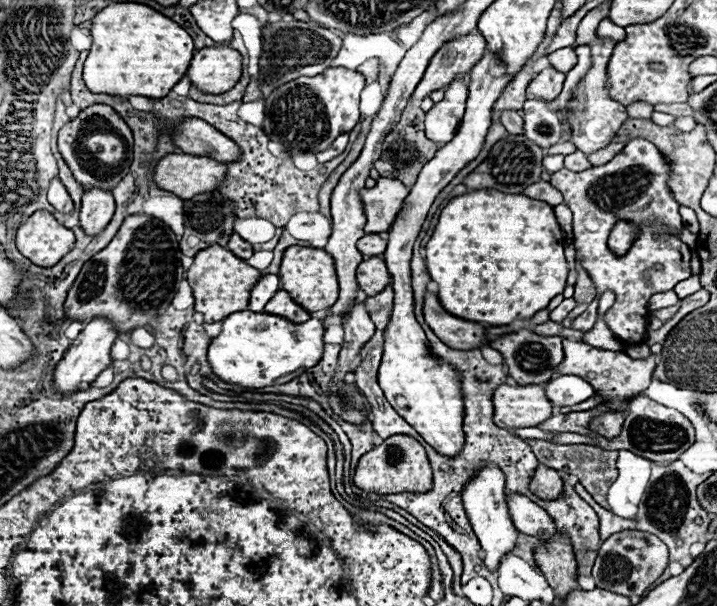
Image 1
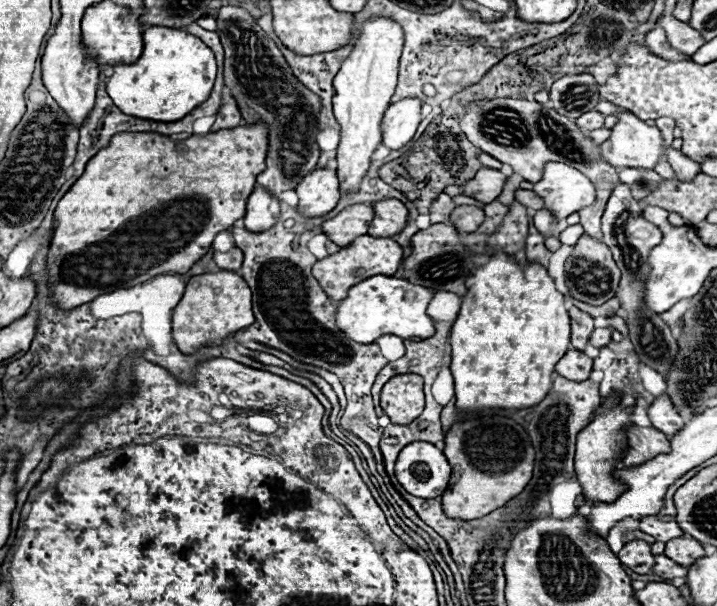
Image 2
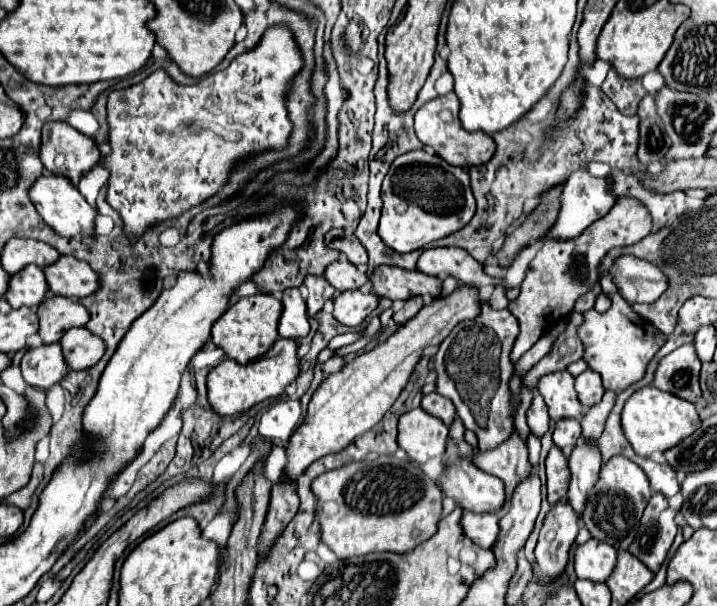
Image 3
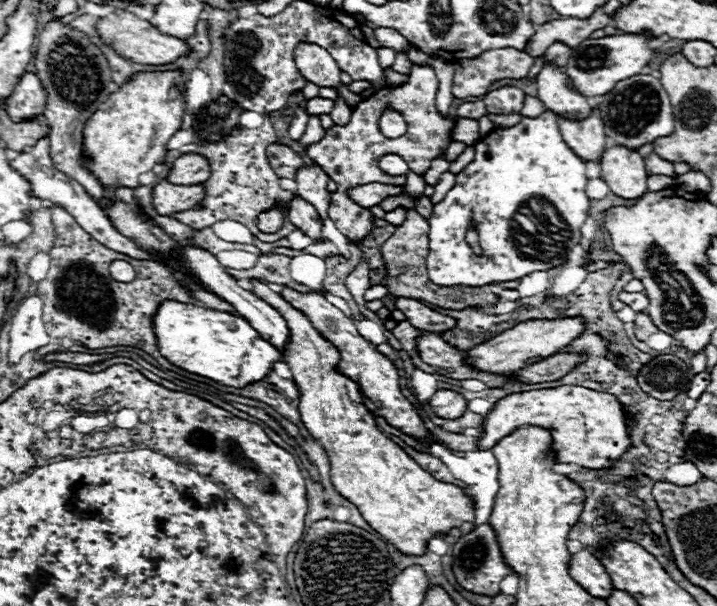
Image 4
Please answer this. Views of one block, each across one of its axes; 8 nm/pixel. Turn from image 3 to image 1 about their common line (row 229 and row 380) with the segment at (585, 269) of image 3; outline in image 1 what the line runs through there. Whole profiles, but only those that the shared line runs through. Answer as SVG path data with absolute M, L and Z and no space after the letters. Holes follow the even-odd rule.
M564 338L564 354L566 356L564 356L562 364L558 364L558 374L582 374L582 378L586 378L594 386L596 394L602 394L608 398L606 404L612 410L624 408L632 396L646 390L652 382L652 374L656 368L654 354L646 360L634 360L624 352L600 350L600 348L594 348L586 342L570 340L570 338Z

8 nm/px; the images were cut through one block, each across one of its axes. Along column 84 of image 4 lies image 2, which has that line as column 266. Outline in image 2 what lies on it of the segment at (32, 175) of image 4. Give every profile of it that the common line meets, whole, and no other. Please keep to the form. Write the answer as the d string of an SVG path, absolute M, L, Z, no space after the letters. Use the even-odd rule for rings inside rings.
M258 186L248 198L244 224L248 230L254 230L254 232L270 230L270 226L278 222L278 214L280 214L280 202L274 196L270 196L266 188Z

